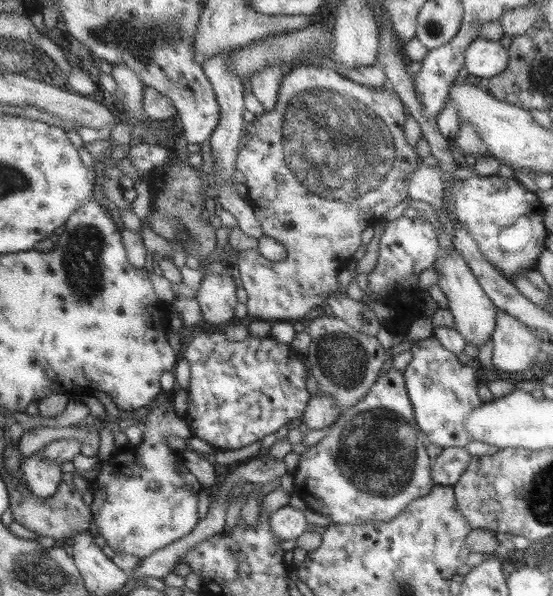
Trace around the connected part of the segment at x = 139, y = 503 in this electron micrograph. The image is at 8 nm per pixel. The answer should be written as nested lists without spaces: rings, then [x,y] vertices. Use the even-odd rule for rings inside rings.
[[[169,403],[158,404],[147,415],[143,441],[137,446],[126,445],[112,453],[108,460],[102,461],[100,473],[90,482],[93,501],[91,512],[99,529],[99,535],[106,540],[115,553],[135,555],[143,560],[151,553],[164,549],[167,545],[188,535],[198,523],[198,493],[202,485],[198,478],[185,466],[180,452],[171,449],[164,437],[176,435],[193,439],[186,417],[180,417],[175,407]]]

